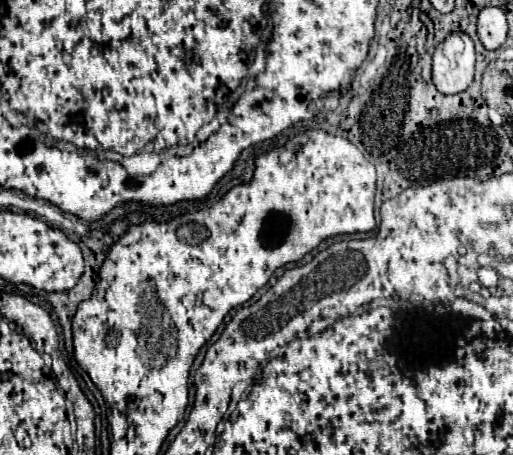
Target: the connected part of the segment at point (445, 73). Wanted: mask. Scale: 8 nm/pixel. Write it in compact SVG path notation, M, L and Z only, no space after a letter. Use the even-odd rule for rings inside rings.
M452 32L434 50L432 80L442 94L464 92L474 80L474 42L464 32Z

